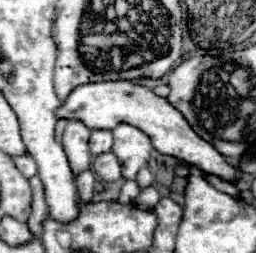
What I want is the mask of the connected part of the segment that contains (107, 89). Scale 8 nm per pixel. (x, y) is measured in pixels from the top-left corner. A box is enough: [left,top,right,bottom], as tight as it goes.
[56,79,236,183]

